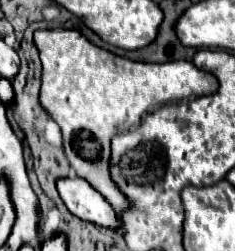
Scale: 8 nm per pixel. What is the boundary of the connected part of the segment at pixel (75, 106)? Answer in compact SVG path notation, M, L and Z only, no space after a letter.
M37 31L35 45L43 63L41 105L63 131L67 159L75 173L99 189L117 211L129 209L131 203L109 173L111 139L137 125L149 107L213 95L219 89L217 77L195 67L191 61L181 59L161 65L131 61L95 47L79 31Z

